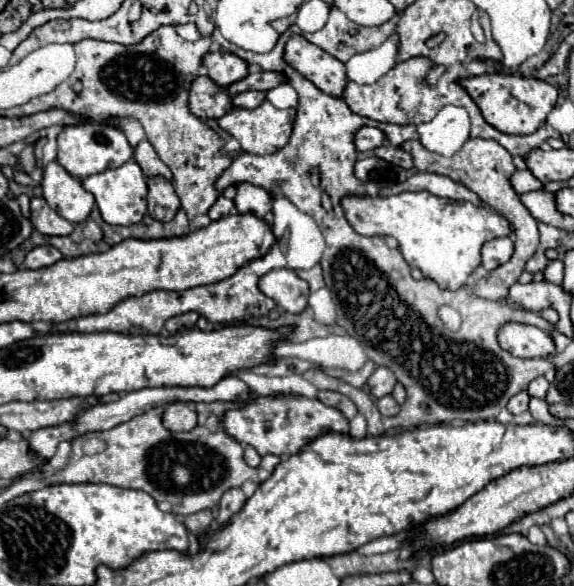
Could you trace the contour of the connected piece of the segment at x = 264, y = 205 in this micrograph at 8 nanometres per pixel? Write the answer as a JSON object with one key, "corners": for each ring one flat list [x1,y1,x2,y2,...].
{"corners":[[240,183,236,187,234,207,238,213,252,213,264,219,272,211,272,197,252,183]]}

